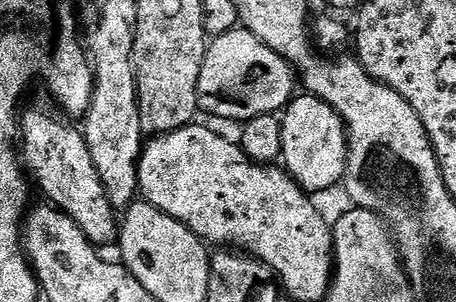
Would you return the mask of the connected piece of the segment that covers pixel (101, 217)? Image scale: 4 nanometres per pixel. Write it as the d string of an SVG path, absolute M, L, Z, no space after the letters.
M32 108L25 116L23 113L22 167L34 181L35 187L37 184L44 191L48 199L45 201L65 212L82 230L82 234L86 234L91 244L115 245L118 240L118 212L106 194L106 186L102 186L102 178L98 178L98 170L94 170L84 133L77 125L75 128L67 124L72 122L59 111L56 112L48 108Z

